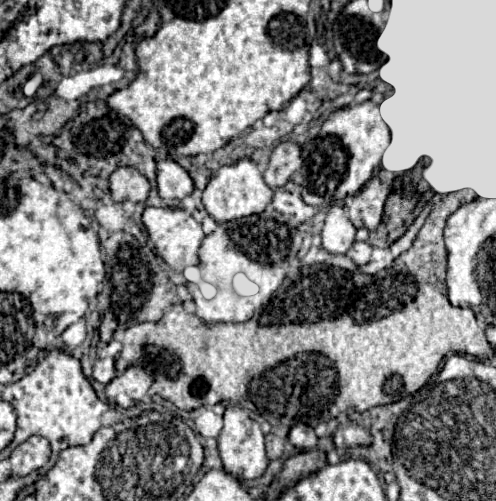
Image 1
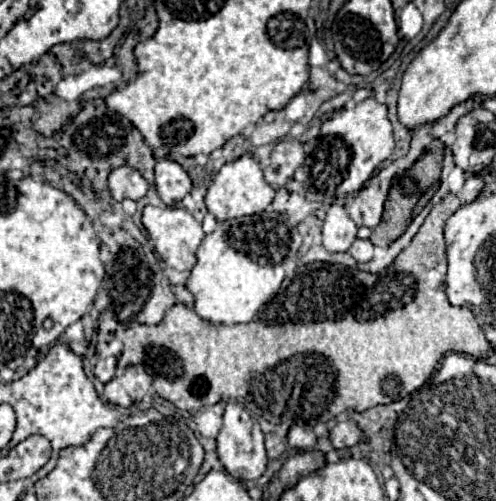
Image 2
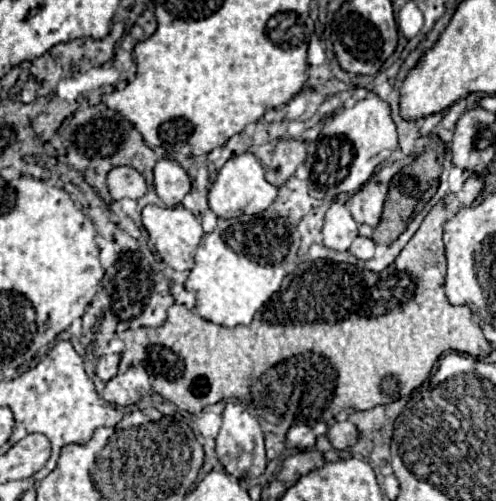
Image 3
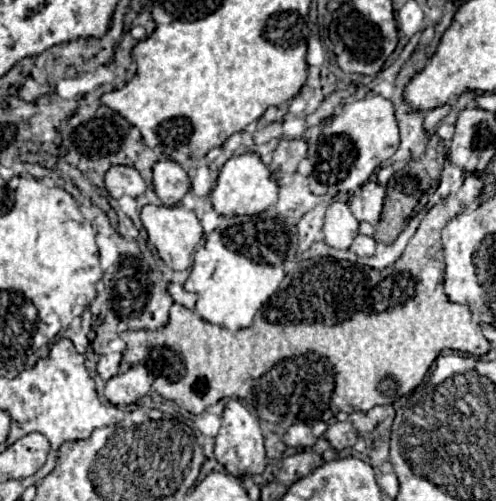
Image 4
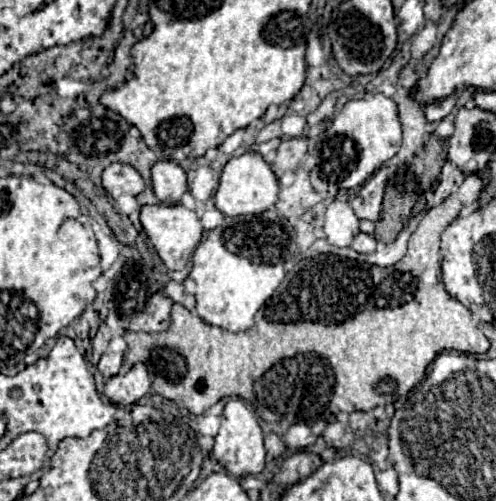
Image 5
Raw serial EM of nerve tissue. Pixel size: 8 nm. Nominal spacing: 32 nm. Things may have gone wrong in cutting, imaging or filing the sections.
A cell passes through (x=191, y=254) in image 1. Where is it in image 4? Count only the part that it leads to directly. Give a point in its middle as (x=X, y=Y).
(x=175, y=232)

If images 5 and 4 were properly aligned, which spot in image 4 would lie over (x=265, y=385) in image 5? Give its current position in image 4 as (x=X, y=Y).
(x=265, y=385)

